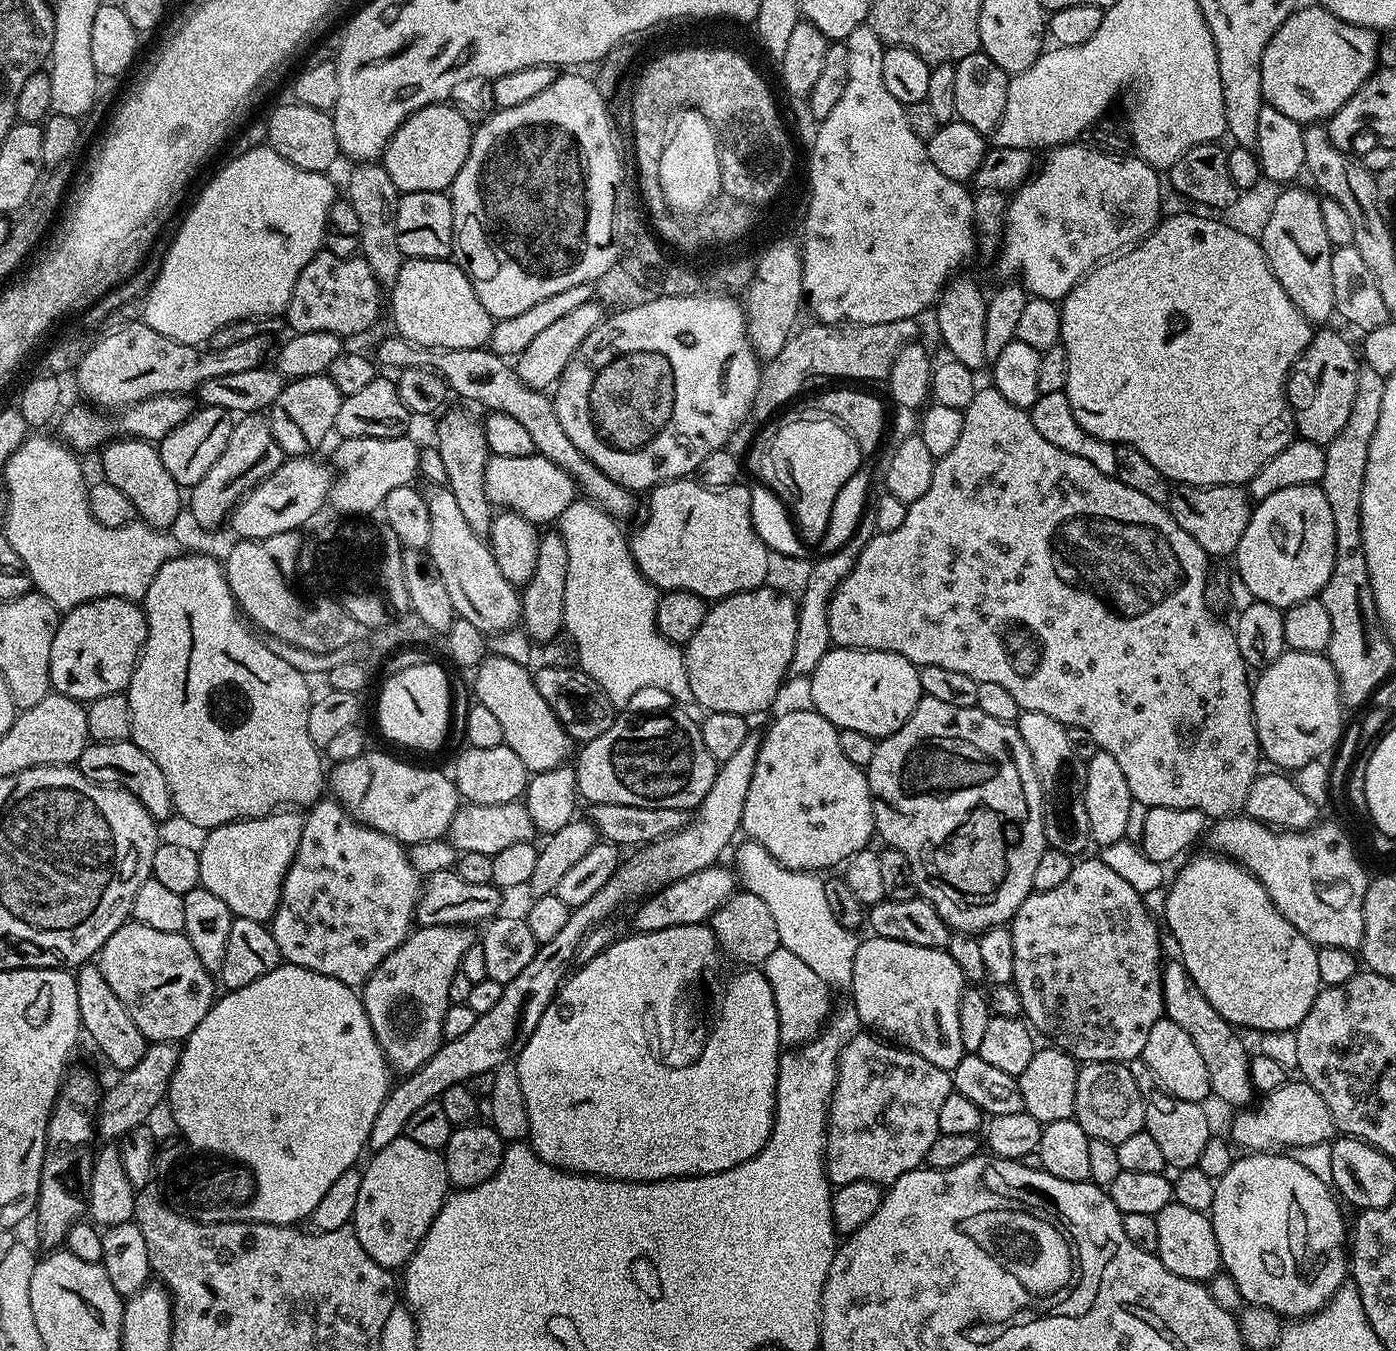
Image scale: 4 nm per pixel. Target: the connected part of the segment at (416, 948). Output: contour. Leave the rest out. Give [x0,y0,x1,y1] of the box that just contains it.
[362,924,474,1074]

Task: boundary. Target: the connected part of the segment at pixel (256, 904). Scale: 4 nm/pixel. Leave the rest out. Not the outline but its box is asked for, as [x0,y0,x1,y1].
[199,810,304,922]

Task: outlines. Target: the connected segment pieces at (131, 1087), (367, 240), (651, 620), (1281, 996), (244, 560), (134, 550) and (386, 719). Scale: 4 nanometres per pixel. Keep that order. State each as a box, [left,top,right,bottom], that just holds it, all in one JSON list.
[[96,1042,181,1140],[346,162,406,286],[558,498,693,709],[1164,854,1322,1032],[224,531,358,652],[2,434,181,610],[376,662,452,752]]

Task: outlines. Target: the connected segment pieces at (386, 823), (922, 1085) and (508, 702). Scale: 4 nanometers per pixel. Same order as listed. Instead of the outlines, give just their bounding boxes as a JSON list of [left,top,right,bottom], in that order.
[[330,750,462,846],[826,1035,954,1186],[475,654,574,774]]

